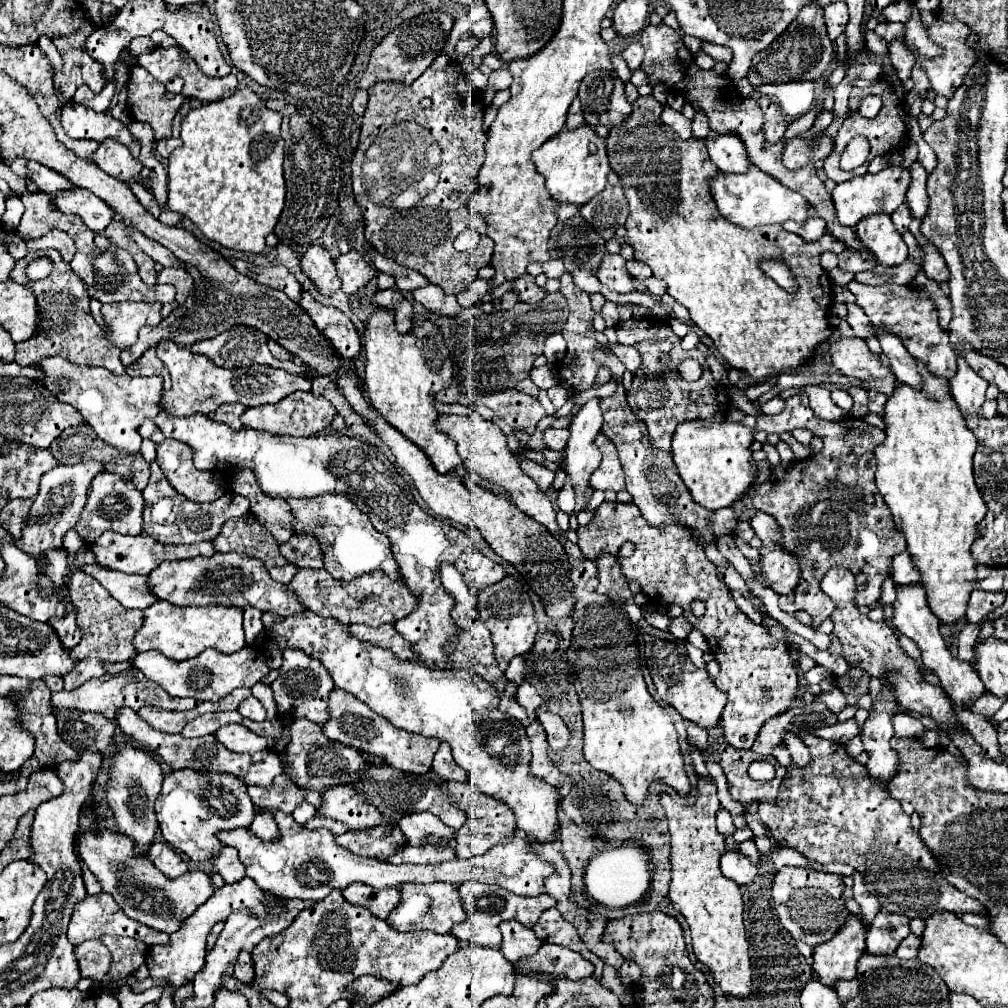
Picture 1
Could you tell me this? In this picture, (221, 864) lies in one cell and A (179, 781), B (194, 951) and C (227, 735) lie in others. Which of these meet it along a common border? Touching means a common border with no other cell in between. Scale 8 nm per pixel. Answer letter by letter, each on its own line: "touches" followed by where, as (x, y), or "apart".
A: touches (216, 853)
B: touches (235, 881)
C: apart

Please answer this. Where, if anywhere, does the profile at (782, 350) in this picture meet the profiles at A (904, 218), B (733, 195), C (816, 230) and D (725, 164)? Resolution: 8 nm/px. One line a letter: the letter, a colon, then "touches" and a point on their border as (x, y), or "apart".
A: apart
B: touches (729, 219)
C: touches (802, 237)
D: touches (709, 156)

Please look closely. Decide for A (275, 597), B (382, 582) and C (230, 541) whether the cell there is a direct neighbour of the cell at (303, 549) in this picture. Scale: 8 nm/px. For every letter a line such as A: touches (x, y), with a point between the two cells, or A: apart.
A: apart
B: touches (310, 568)
C: touches (281, 554)

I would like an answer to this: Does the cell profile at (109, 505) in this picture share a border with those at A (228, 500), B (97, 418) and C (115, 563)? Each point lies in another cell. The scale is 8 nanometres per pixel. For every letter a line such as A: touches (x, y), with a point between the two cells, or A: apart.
A: touches (142, 510)
B: apart
C: touches (115, 531)

